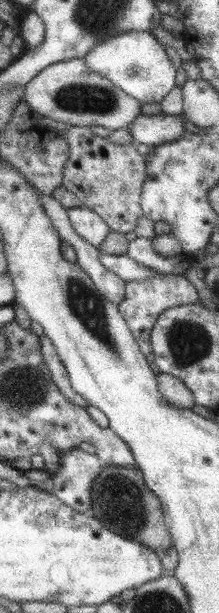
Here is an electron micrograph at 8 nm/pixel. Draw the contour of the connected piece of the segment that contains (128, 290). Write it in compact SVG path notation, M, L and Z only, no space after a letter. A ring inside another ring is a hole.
M159 274L142 279L141 281L129 280L124 282L123 301L117 305L120 314L126 321L127 327L137 342L142 355L149 361L154 362L152 347L150 344L150 331L156 322L157 316L169 307L189 305L198 301L196 288L181 274Z

